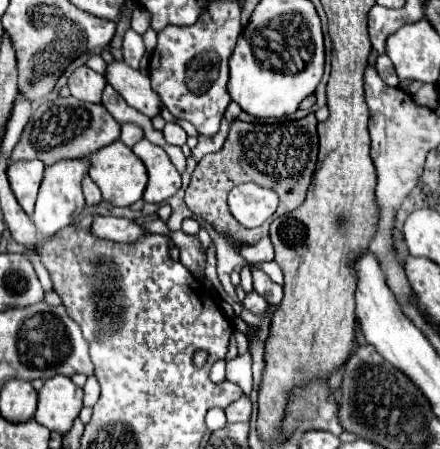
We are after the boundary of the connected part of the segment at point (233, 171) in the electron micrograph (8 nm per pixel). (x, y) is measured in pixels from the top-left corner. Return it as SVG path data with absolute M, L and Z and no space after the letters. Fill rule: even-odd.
M313 114L301 120L285 122L241 122L233 120L223 148L215 154L207 154L195 168L191 184L185 192L185 204L189 210L211 224L231 246L253 244L269 235L271 222L293 208L301 206L309 188L317 162L317 120ZM243 182L255 182L263 188L271 188L279 196L277 215L258 228L243 228L227 208L227 194L233 186Z

